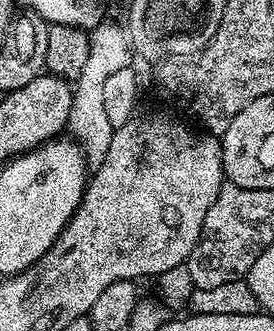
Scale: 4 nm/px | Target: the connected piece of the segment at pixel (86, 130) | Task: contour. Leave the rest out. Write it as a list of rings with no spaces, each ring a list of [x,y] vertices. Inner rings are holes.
[[[104,22],[90,29],[89,59],[85,61],[81,74],[73,81],[73,106],[69,110],[67,128],[70,135],[81,145],[87,157],[88,169],[94,170],[105,162],[105,153],[109,151],[109,142],[113,142],[116,128],[109,126],[109,117],[105,115],[104,87],[108,78],[116,70],[125,70],[132,63],[133,49],[128,36],[122,27]]]

